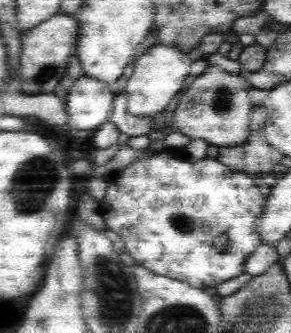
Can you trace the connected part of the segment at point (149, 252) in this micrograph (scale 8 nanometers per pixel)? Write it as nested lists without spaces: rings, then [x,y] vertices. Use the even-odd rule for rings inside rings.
[[[166,149],[160,153],[155,152],[153,154],[146,153],[145,150],[142,150],[142,152],[145,154],[144,156],[139,155],[140,160],[132,162],[123,170],[116,172],[116,178],[107,184],[105,197],[100,205],[101,215],[108,229],[120,235],[122,240],[124,240],[124,251],[136,258],[138,266],[144,266],[144,268],[148,268],[152,272],[160,272],[164,276],[170,276],[173,279],[190,283],[193,287],[201,289],[213,290],[217,284],[224,282],[224,280],[236,278],[236,276],[244,273],[244,264],[248,256],[262,242],[257,232],[256,220],[262,216],[264,206],[266,206],[266,196],[260,193],[260,187],[254,183],[254,175],[233,171],[228,166],[221,164],[217,159],[204,157],[200,162],[192,164],[192,162],[186,162],[186,159],[172,158]]]

